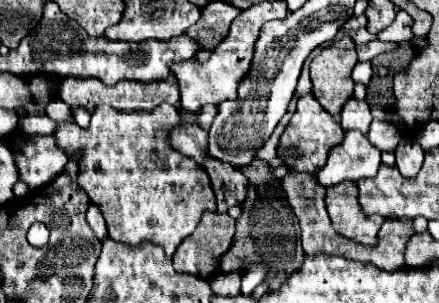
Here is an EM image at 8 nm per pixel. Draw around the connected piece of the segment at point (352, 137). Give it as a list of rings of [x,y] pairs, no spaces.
[[[344,132],[344,140],[330,148],[326,164],[318,172],[322,186],[344,180],[360,180],[376,176],[380,166],[380,150],[368,142],[362,132]]]

